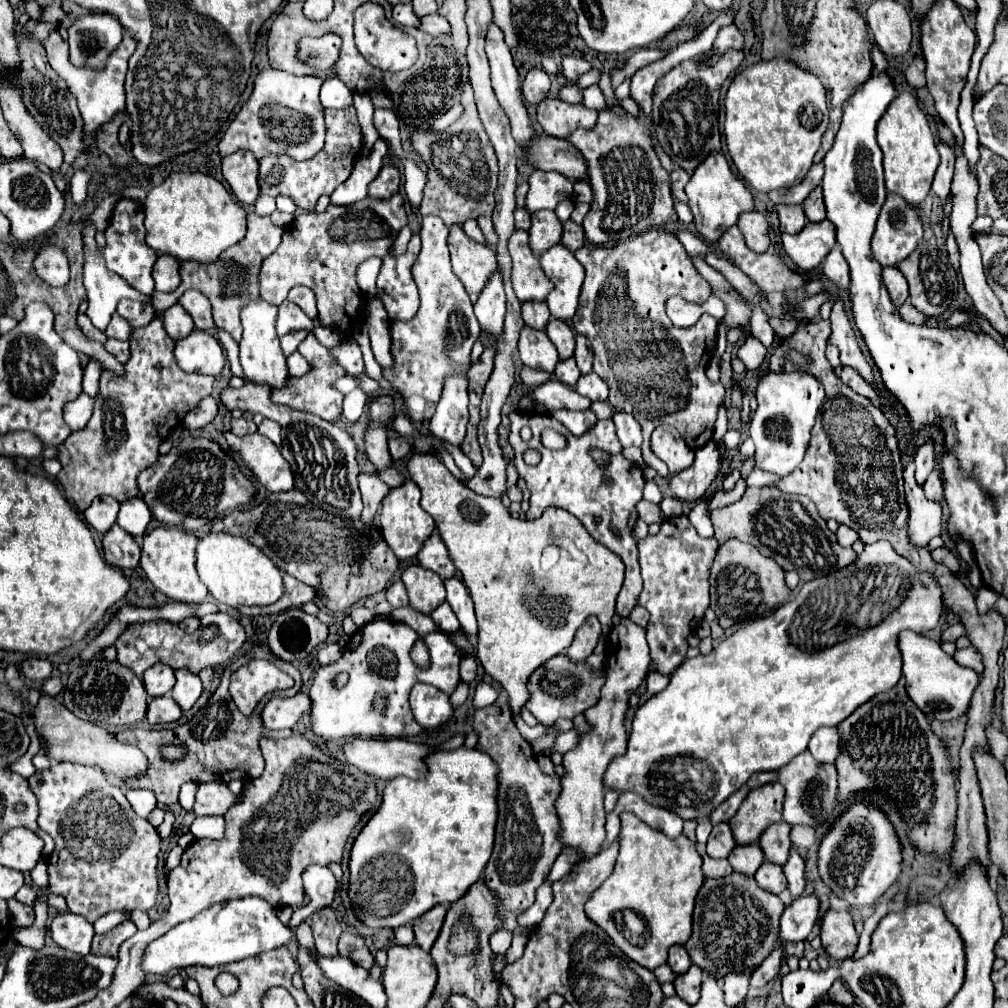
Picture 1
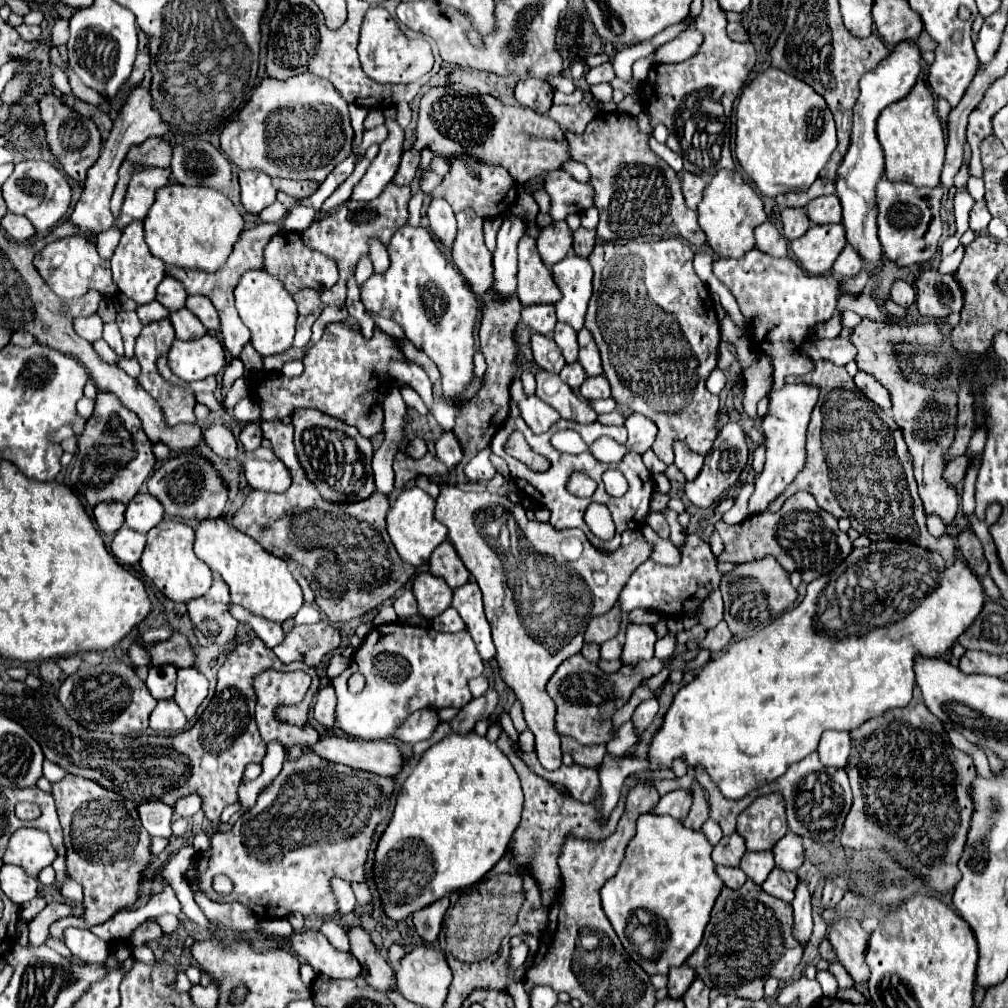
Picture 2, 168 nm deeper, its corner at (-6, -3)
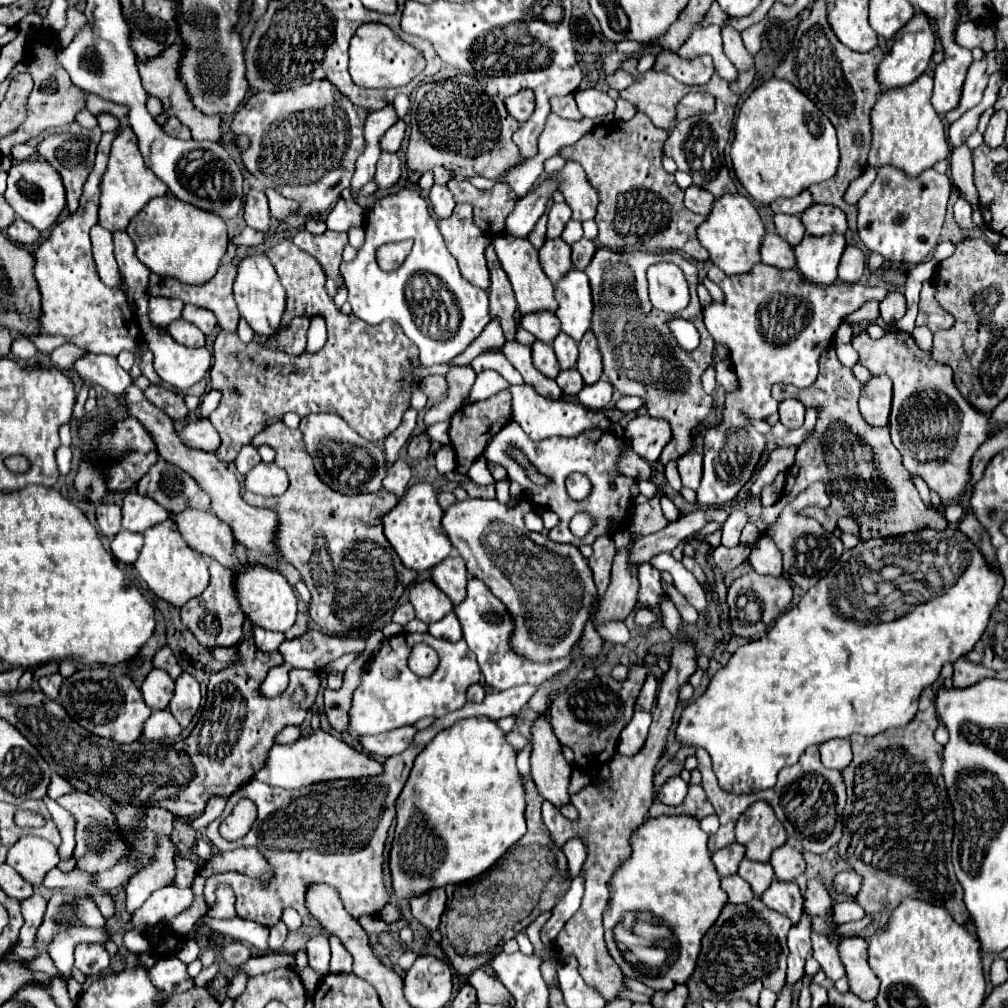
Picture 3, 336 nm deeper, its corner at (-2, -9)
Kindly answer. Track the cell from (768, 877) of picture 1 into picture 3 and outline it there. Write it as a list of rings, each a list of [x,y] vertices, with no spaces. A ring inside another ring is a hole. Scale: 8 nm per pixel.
[[[774,879],[770,889],[766,889],[766,893],[760,899],[766,907],[786,915],[792,921],[792,925],[798,925],[798,921],[802,917],[804,899],[802,899],[802,893],[796,883],[784,883],[784,881]]]

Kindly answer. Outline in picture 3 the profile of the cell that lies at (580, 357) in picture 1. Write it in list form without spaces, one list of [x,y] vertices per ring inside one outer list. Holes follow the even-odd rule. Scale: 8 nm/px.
[[[588,331],[582,337],[582,341],[578,343],[578,349],[580,349],[580,357],[578,357],[576,369],[580,371],[586,385],[596,383],[602,375],[602,355],[598,353],[598,341],[592,331]]]

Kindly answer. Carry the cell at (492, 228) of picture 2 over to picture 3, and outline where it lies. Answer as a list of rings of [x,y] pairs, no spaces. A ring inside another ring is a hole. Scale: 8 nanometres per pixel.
[[[510,235],[494,237],[492,243],[496,247],[496,255],[498,255],[500,263],[502,263],[502,269],[506,271],[506,275],[508,275],[512,287],[514,287],[518,309],[522,311],[522,315],[534,313],[534,311],[556,311],[554,285],[550,283],[550,279],[542,271],[540,261],[538,261],[538,251],[532,247],[532,243],[528,239],[510,237]]]

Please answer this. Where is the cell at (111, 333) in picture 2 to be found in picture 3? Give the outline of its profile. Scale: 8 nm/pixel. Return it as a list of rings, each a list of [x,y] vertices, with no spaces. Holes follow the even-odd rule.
[[[86,353],[74,363],[74,368],[82,377],[82,388],[74,404],[74,420],[77,422],[81,422],[86,414],[84,405],[90,385],[100,385],[112,395],[120,395],[120,397],[132,385],[132,377],[118,365],[116,357],[110,355]]]

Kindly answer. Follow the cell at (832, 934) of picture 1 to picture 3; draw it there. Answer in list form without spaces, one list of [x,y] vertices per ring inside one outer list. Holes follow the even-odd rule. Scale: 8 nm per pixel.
[[[844,937],[838,945],[840,959],[846,967],[850,991],[864,1001],[874,1001],[880,983],[868,965],[868,945],[862,937]]]

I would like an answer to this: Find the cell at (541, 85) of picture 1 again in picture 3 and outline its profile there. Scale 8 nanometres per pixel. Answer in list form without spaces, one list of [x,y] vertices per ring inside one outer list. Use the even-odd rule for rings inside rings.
[[[526,89],[526,91],[518,91],[516,95],[506,97],[506,109],[516,121],[524,123],[534,111],[534,93]]]

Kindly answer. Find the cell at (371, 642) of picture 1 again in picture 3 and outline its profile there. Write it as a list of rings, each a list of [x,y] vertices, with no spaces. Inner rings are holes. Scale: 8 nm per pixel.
[[[416,633],[414,637],[410,637],[410,641],[408,635],[390,637],[384,641],[380,653],[374,657],[368,671],[362,675],[360,687],[354,691],[350,707],[350,729],[356,735],[378,735],[382,731],[414,725],[418,719],[424,717],[442,717],[450,711],[460,709],[466,703],[466,689],[478,681],[480,667],[464,639],[458,643],[450,643],[434,639],[428,633]],[[414,639],[416,643],[428,643],[440,653],[440,667],[430,677],[418,677],[408,667],[408,655]]]

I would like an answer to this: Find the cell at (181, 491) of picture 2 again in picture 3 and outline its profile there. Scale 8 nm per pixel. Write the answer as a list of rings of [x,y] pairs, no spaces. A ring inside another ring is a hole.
[[[158,459],[158,465],[138,481],[138,493],[154,499],[168,513],[180,513],[188,507],[210,511],[210,497],[196,485],[196,481],[182,469]]]

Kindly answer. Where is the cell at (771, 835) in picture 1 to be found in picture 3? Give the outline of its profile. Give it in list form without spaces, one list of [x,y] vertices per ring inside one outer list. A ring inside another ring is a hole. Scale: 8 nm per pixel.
[[[788,843],[778,847],[772,853],[770,865],[774,867],[774,873],[776,873],[778,881],[794,881],[806,869],[806,861],[804,861],[802,853]]]

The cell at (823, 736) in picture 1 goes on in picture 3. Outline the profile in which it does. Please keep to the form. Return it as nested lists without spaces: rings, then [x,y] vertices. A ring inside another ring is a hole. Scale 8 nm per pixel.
[[[830,739],[820,745],[820,755],[822,755],[824,767],[842,771],[852,761],[850,741],[848,739]]]

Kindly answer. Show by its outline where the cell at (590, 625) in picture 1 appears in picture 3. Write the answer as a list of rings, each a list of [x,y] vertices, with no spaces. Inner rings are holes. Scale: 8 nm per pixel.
[[[630,545],[622,547],[612,565],[612,579],[608,591],[600,599],[594,625],[608,619],[626,619],[638,603],[638,565],[630,563]]]

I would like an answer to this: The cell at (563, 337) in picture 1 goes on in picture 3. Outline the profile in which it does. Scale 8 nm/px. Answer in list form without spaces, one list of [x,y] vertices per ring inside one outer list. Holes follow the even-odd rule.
[[[558,333],[558,337],[552,343],[558,363],[562,369],[572,369],[578,361],[578,345],[574,339],[570,339],[566,333]]]

